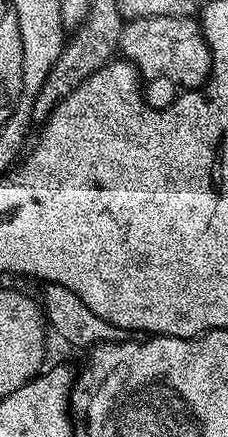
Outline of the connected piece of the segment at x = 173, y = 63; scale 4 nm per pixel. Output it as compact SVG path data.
M138 16L129 19L122 30L118 52L136 67L137 72L153 72L156 76L165 76L170 83L181 84L179 87L184 90L200 88L212 74L212 51L208 49L199 19L192 16Z

